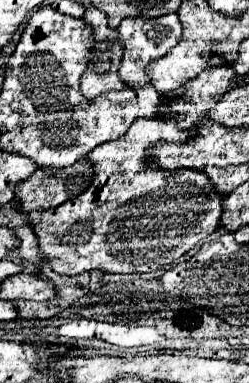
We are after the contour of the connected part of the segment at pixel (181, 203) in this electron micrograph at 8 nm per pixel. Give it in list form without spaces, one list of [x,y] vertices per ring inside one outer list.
[[[141,117],[135,119],[133,127],[129,127],[121,139],[95,147],[91,155],[87,155],[95,171],[87,191],[43,215],[37,215],[35,221],[31,219],[33,231],[39,237],[41,255],[51,261],[53,271],[63,275],[79,275],[93,269],[103,269],[105,273],[149,273],[173,265],[191,247],[213,235],[221,225],[223,197],[219,197],[211,179],[195,169],[163,171],[147,159],[147,151],[151,151],[155,143],[185,143],[187,139],[191,139],[191,131],[179,131],[173,119]]]

